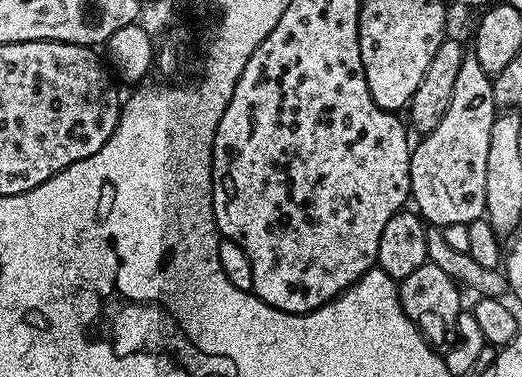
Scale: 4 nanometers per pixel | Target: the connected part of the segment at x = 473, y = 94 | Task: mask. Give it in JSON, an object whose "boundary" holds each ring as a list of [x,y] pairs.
{"boundary":[[[464,54],[457,82],[453,84],[453,97],[449,97],[449,109],[445,109],[445,117],[441,117],[433,133],[422,136],[418,140],[419,144],[414,144],[411,153],[411,199],[419,206],[415,206],[418,214],[428,224],[440,229],[484,218],[487,209],[485,169],[489,169],[489,137],[493,133],[493,121],[497,114],[491,81],[492,76],[481,67],[475,54]]]}

